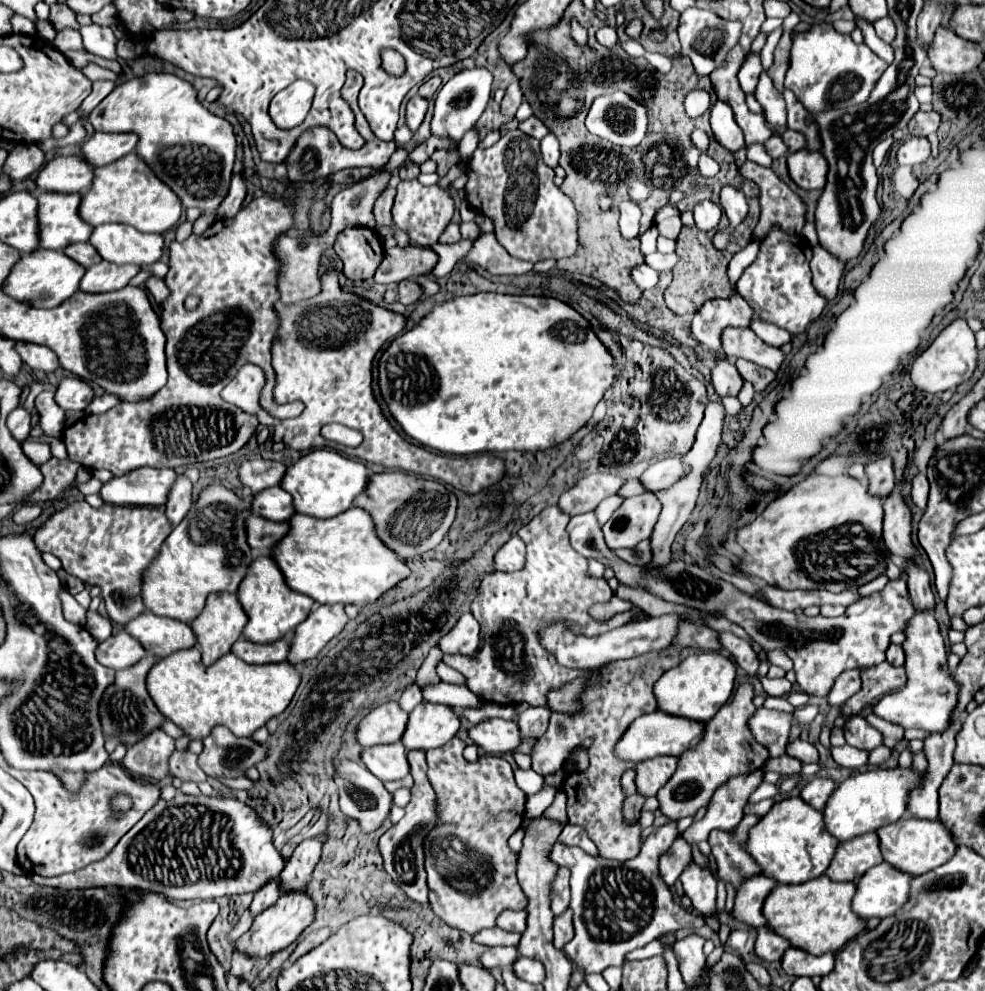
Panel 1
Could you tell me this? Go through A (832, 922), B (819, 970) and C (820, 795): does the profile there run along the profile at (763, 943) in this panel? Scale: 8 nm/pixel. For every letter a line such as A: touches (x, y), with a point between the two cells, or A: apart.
A: touches (779, 934)
B: touches (785, 952)
C: apart

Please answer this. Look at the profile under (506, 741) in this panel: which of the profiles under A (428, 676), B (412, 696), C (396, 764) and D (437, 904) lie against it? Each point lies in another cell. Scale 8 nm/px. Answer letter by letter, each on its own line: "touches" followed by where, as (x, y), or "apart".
A: apart
B: apart
C: apart
D: touches (493, 753)

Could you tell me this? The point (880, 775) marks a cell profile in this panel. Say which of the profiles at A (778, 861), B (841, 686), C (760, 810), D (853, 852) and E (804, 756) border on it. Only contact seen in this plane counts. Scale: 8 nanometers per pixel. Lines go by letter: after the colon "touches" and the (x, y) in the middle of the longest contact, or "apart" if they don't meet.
A: touches (828, 830)
B: apart
C: apart
D: touches (858, 835)
E: apart

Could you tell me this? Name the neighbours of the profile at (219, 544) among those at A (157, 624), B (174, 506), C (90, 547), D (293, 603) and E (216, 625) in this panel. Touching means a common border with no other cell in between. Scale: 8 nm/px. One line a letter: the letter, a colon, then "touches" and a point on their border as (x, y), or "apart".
A: touches (169, 617)
B: touches (185, 514)
C: touches (148, 566)
D: touches (243, 574)
E: touches (206, 599)

